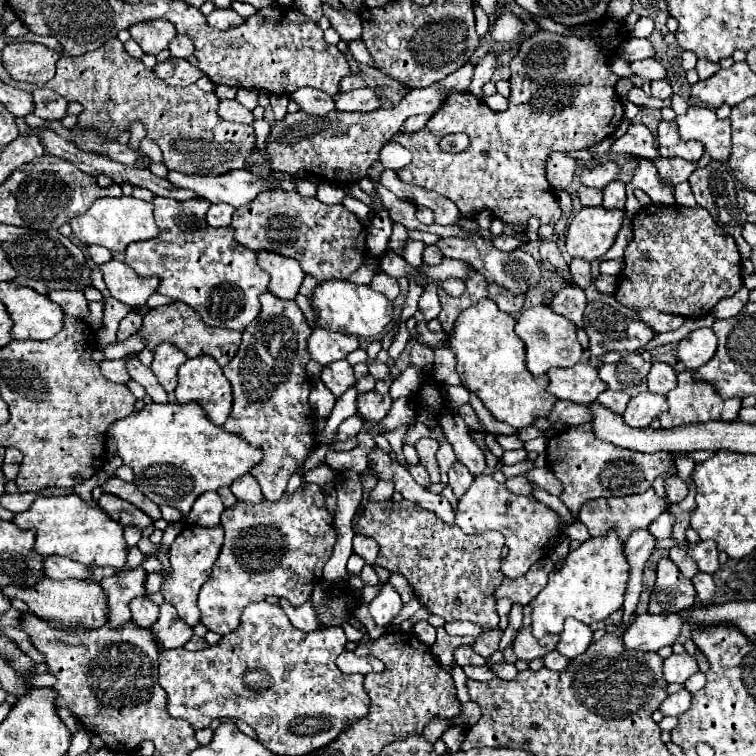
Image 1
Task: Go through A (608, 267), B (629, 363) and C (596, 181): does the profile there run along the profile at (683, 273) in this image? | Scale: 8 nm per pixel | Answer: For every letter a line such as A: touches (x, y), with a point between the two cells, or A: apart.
A: touches (622, 267)
B: apart
C: apart

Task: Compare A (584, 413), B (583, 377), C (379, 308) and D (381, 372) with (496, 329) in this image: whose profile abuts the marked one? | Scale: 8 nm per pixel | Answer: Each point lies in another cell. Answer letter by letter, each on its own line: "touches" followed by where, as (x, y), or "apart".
A: touches (552, 408)
B: touches (547, 386)
C: apart
D: apart

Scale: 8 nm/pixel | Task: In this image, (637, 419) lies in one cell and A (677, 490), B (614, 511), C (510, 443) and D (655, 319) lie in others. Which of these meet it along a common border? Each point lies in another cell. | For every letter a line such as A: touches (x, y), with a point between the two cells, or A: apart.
A: apart
B: apart
C: apart
D: apart

